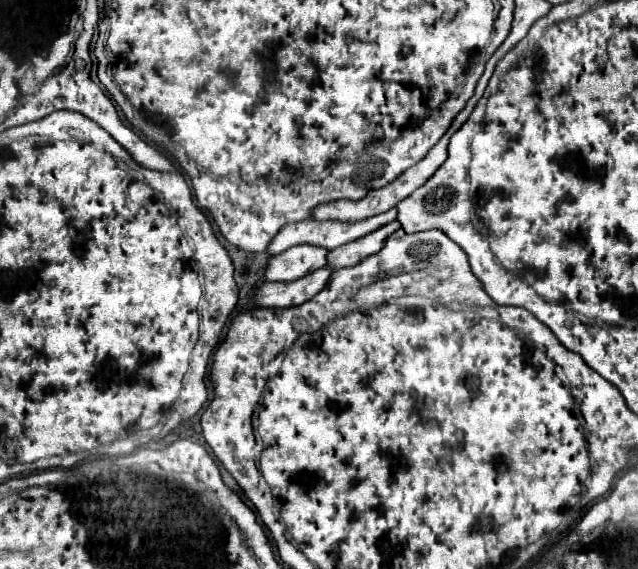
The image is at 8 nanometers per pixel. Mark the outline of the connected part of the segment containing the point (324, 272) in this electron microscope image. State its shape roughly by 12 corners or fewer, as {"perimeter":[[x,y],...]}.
{"perimeter":[[325,266],[293,282],[265,282],[257,306],[299,306],[325,288]]}

